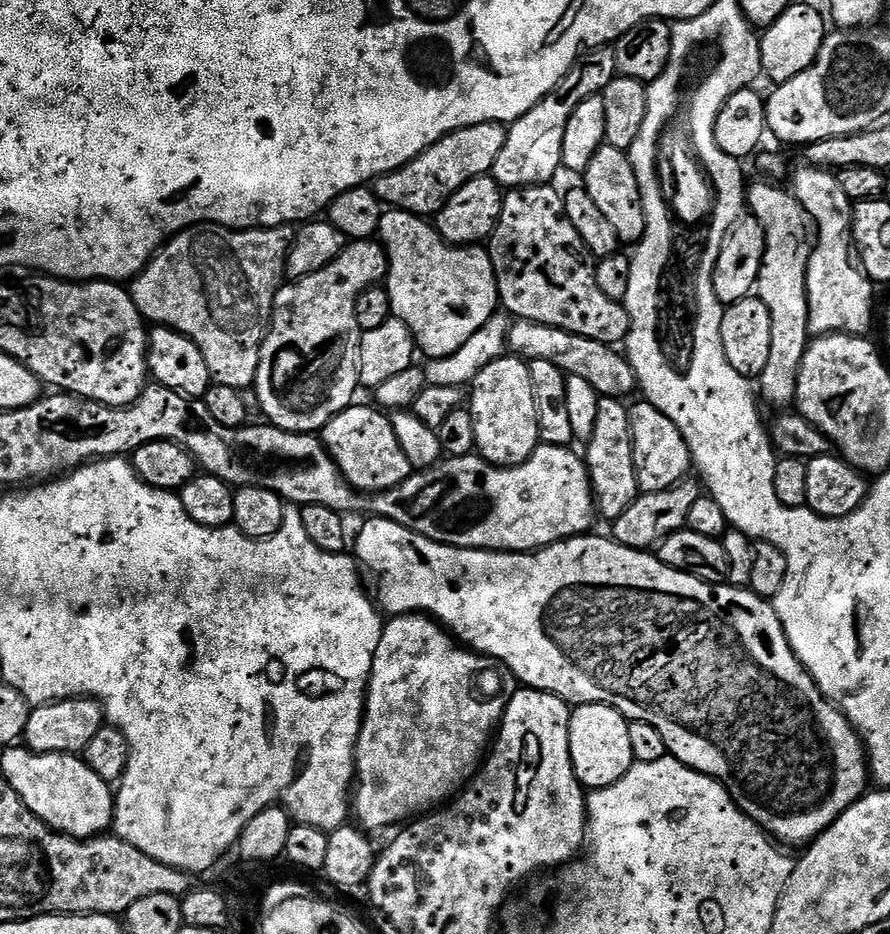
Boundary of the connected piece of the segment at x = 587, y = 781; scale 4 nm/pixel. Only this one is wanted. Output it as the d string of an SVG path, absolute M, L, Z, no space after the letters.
M581 704L572 708L572 721L568 727L570 758L576 776L585 789L610 786L631 770L634 761L628 721L628 717L608 704Z

